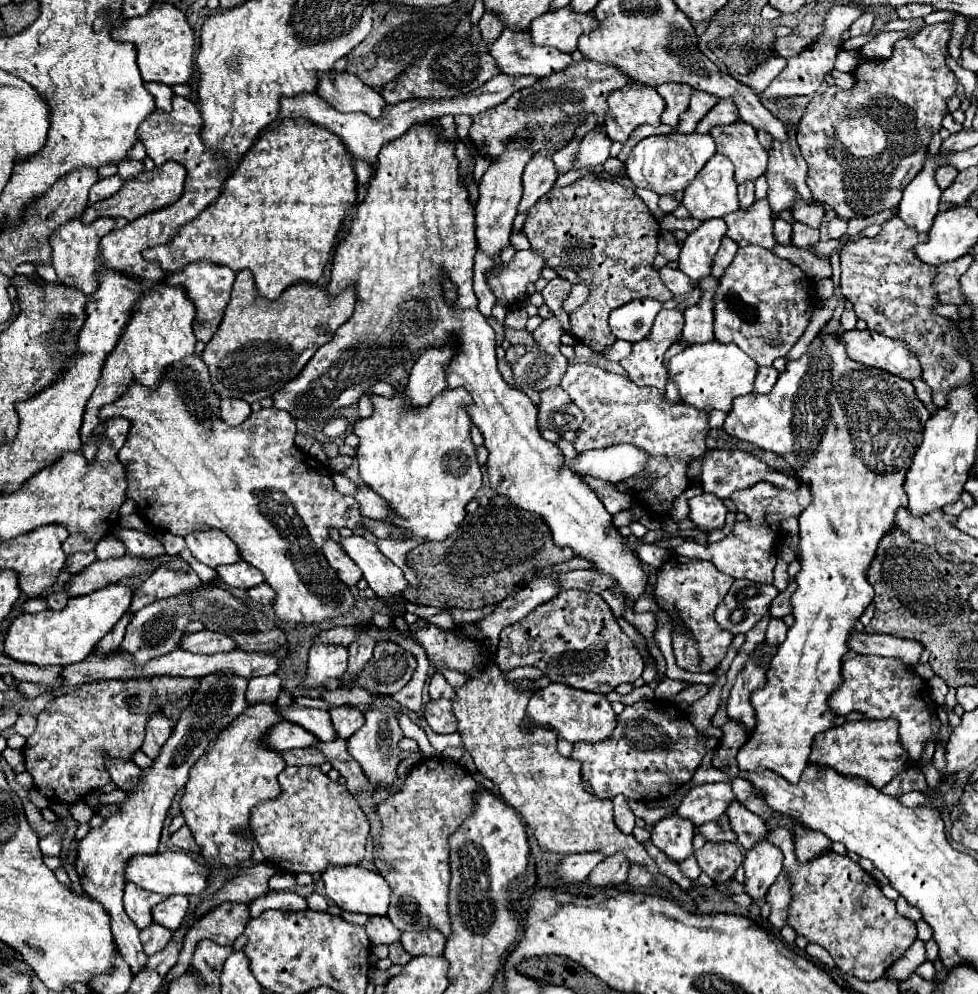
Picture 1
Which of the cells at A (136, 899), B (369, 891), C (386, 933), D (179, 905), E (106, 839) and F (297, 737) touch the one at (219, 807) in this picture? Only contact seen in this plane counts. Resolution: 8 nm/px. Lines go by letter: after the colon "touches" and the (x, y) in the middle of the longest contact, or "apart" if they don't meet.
A: apart
B: apart
C: apart
D: apart
E: touches (210, 741)
F: touches (265, 736)

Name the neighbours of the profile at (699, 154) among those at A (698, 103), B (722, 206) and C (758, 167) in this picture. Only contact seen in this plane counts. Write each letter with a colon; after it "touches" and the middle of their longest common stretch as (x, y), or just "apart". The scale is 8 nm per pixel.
A: touches (684, 133)
B: touches (699, 171)
C: touches (714, 141)

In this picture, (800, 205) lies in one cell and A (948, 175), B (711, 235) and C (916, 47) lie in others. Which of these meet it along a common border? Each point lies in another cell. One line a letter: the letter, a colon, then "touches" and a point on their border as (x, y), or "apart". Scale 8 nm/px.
A: apart
B: apart
C: touches (821, 203)

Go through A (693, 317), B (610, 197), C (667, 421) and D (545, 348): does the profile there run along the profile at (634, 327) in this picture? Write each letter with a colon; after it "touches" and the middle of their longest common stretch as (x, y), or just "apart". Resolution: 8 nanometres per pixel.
A: apart
B: touches (626, 303)
C: apart
D: apart

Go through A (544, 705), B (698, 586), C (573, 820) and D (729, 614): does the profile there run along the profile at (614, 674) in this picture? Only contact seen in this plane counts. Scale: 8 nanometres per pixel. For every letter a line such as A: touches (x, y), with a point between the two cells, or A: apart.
A: touches (578, 689)
B: apart
C: touches (498, 665)
D: apart

